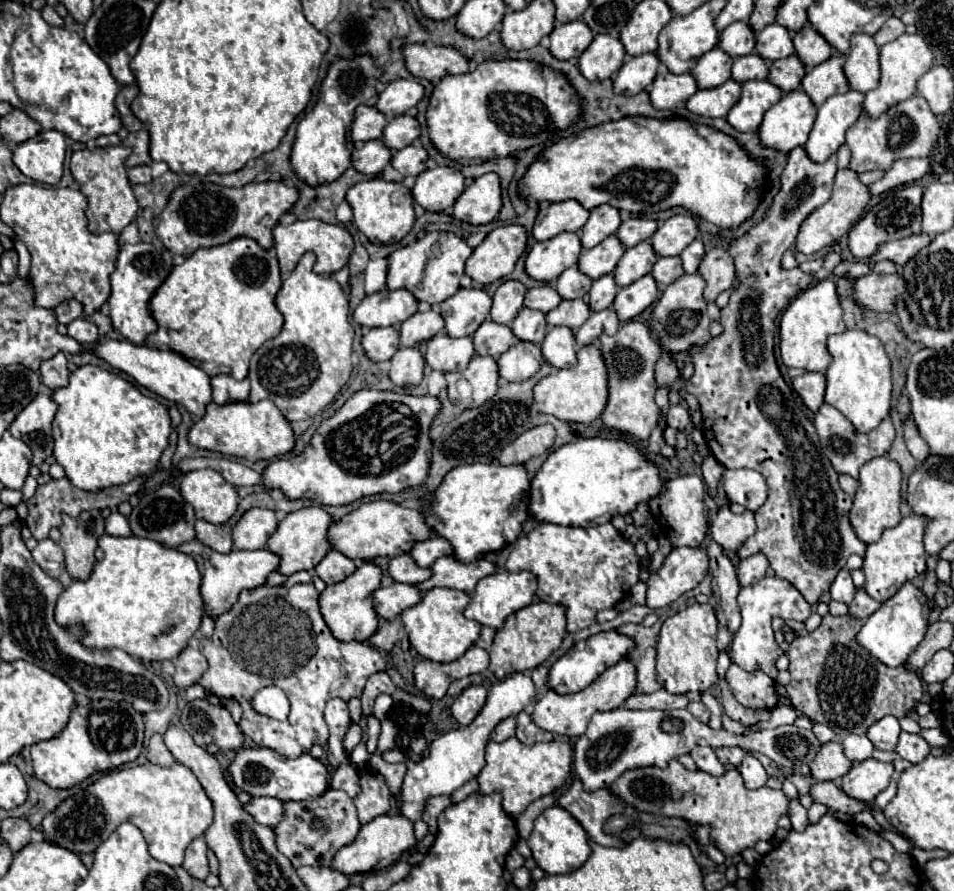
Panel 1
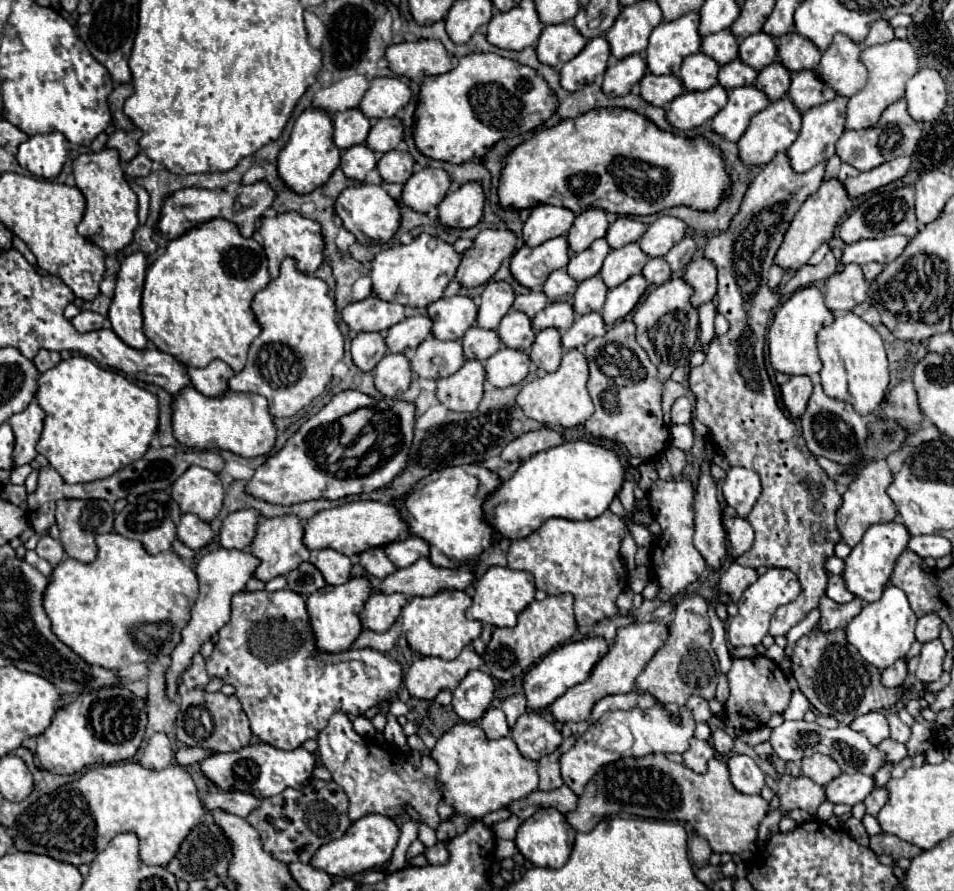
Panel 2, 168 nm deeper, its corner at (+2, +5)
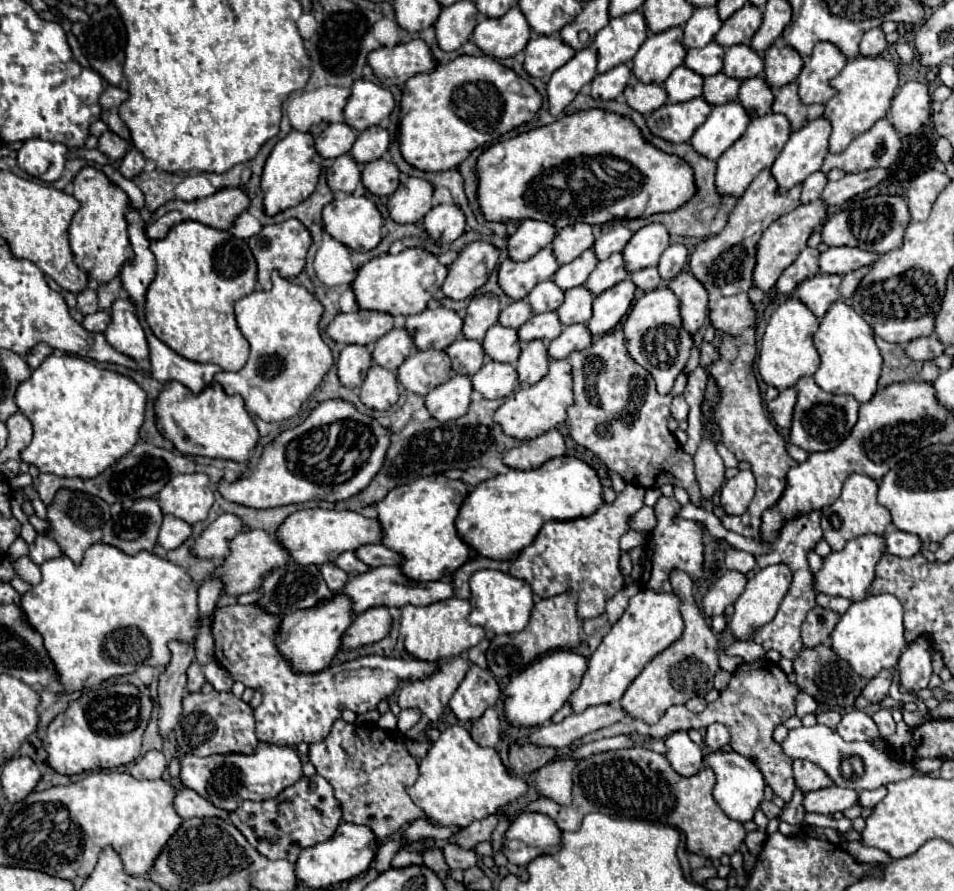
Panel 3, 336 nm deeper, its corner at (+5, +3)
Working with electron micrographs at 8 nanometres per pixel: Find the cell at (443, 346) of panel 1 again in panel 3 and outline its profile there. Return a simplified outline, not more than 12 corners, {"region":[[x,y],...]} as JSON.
{"region":[[416,350],[398,382],[420,396],[452,376],[444,350]]}

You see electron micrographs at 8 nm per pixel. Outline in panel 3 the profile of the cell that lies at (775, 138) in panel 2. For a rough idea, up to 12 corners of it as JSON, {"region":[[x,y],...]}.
{"region":[[784,114],[754,118],[718,158],[718,194],[742,196],[774,164],[792,128]]}

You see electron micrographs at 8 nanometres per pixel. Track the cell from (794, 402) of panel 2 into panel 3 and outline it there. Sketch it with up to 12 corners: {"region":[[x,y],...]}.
{"region":[[796,388],[780,390],[778,398],[768,402],[774,422],[790,428]]}

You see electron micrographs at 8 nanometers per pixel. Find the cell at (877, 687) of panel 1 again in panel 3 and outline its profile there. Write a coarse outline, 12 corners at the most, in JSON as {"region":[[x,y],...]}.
{"region":[[828,644],[794,658],[796,684],[848,712],[868,682]]}

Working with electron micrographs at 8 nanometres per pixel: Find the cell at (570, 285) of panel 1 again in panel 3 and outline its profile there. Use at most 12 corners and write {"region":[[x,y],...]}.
{"region":[[544,280],[528,294],[534,312],[558,310],[564,290]]}

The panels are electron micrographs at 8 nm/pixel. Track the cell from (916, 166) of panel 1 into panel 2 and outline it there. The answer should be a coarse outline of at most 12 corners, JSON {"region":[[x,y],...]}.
{"region":[[909,156],[889,160],[843,180],[849,198],[867,194],[907,174]]}

